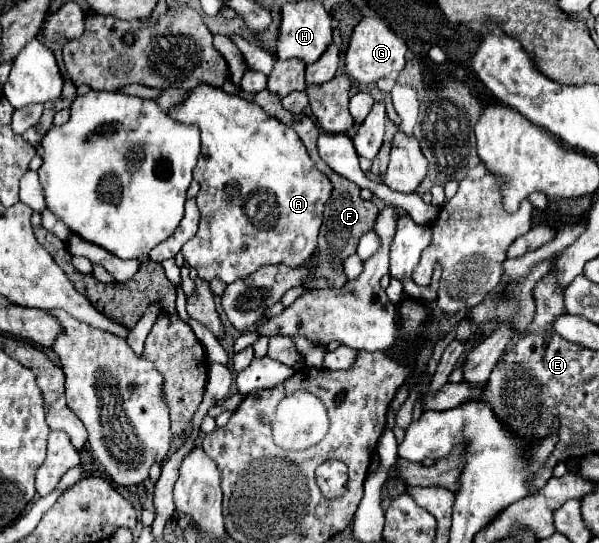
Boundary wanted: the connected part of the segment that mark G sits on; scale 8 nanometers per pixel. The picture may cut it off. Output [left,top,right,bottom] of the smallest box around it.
[345,18,407,84]

